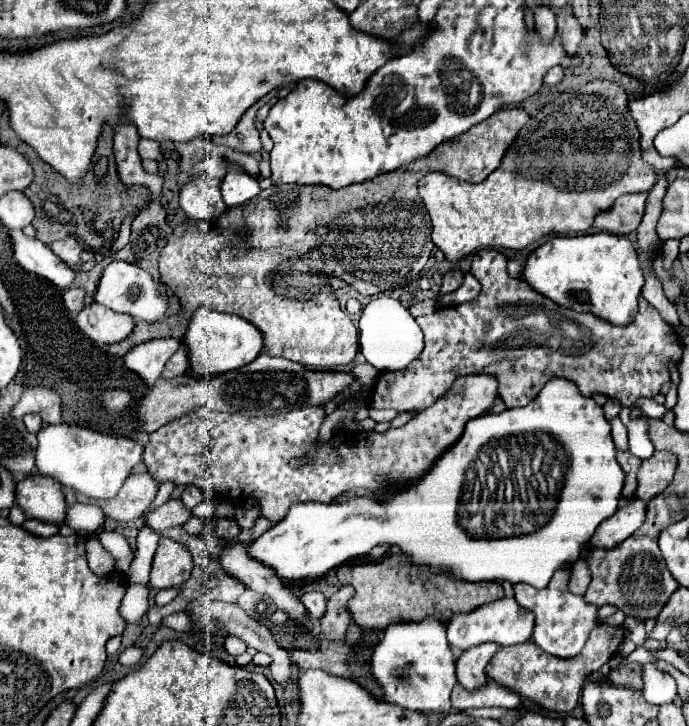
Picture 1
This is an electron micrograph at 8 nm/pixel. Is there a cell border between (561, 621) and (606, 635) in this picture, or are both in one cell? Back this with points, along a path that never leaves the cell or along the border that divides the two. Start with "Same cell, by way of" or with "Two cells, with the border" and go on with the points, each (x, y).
Two cells, with the border (532, 640), (545, 653), (551, 654), (553, 657), (563, 659), (574, 658), (586, 645), (590, 632), (601, 622)

